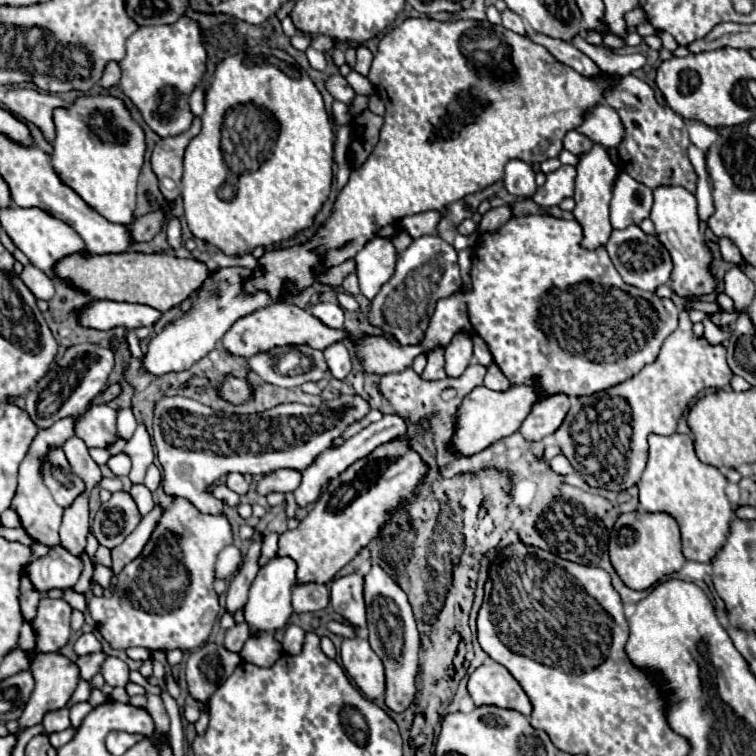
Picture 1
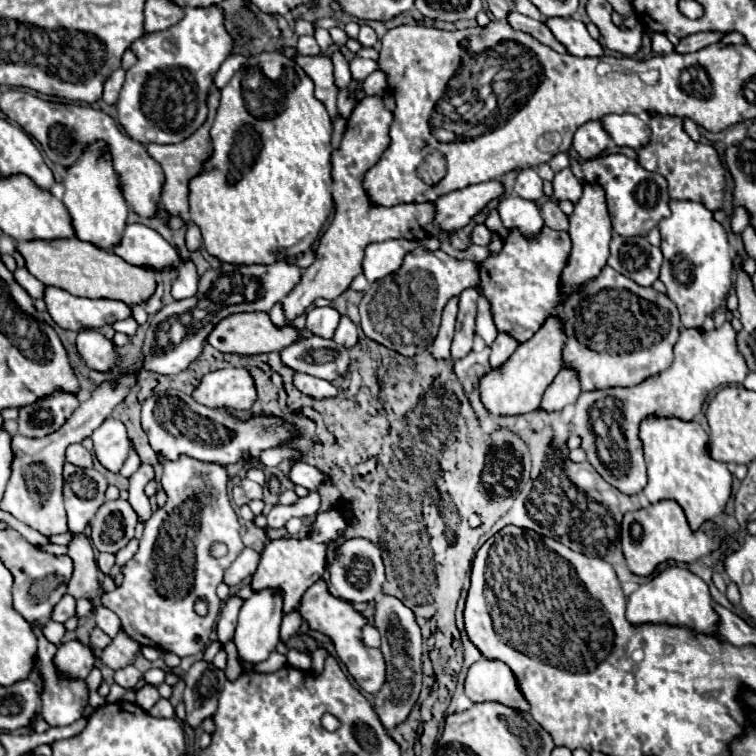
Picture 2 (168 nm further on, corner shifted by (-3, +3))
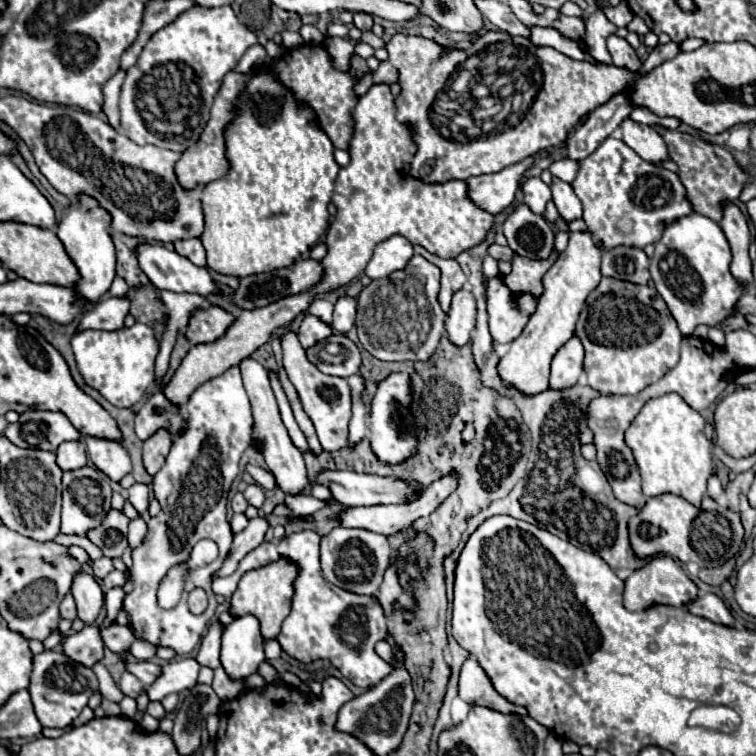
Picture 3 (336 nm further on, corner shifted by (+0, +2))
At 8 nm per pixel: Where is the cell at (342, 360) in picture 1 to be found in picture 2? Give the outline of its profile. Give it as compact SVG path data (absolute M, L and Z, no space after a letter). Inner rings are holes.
M341 317L341 323L339 323L339 327L335 329L333 341L335 341L337 345L343 345L345 349L351 349L351 347L357 343L357 327L351 323L349 317Z

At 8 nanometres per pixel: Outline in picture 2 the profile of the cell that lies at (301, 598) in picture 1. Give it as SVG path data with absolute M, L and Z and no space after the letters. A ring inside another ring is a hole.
M295 607L295 609L291 609L285 617L283 617L283 625L281 625L281 639L283 641L287 641L299 627L301 627L301 623L303 623L303 619L301 619L301 613L299 613L299 609Z

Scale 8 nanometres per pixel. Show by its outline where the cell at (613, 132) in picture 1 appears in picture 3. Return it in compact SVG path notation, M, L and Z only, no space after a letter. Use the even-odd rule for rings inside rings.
M626 118L620 128L622 128L622 140L632 150L636 150L636 154L646 162L658 164L670 158L666 142L662 140L662 134L658 134L652 126L644 126Z

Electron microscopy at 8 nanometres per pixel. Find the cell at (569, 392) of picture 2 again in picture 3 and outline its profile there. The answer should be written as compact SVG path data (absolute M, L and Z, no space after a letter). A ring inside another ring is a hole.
M574 334L554 356L552 360L552 376L550 376L550 388L562 390L570 388L580 380L582 374L582 362L584 362L584 348L578 336Z

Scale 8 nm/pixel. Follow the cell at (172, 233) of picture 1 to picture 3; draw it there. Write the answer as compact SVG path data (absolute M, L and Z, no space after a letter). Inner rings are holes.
M164 290L162 300L168 308L170 322L166 324L166 328L162 332L162 338L160 338L160 352L156 356L156 370L154 370L156 384L168 372L168 360L170 360L170 352L172 352L172 346L176 342L178 332L184 332L184 328L188 324L188 318L196 308L206 306L206 298L202 298L198 294L176 294L176 292Z

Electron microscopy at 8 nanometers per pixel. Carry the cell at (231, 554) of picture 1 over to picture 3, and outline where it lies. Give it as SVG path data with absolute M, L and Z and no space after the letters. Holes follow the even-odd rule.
M302 530L298 534L290 534L290 536L282 538L278 544L262 542L258 548L254 548L250 554L246 554L240 560L238 570L234 574L230 574L226 578L216 578L212 582L212 590L214 590L214 594L222 594L224 598L230 598L232 592L236 590L240 578L244 576L244 572L272 564L274 560L280 560L280 558L294 560L294 564L298 564L298 576L294 580L292 610L282 624L282 632L278 634L280 648L288 656L296 658L302 664L312 664L314 660L326 658L352 684L356 684L360 688L370 688L392 672L392 666L388 662L384 662L374 652L376 642L388 638L382 606L376 596L362 596L362 594L346 592L342 588L326 582L320 572L318 544L320 544L320 536L312 530ZM342 638L364 638L364 644L360 650L354 650L354 648L348 648L348 644Z

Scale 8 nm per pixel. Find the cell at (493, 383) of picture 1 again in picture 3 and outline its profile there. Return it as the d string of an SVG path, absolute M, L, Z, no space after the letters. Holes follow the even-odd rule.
M502 274L488 280L488 314L490 314L490 334L496 344L512 342L520 336L526 320L534 314L536 296L528 292L510 292L502 284Z

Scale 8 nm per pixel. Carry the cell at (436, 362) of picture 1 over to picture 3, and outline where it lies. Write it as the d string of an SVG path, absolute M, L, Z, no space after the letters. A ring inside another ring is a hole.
M416 246L414 250L416 250L420 256L424 256L426 260L430 260L432 264L436 264L436 266L440 268L442 278L440 278L440 296L438 296L438 300L440 300L442 310L448 312L452 294L458 292L458 290L466 284L466 274L462 272L462 268L460 268L460 264L458 264L456 260L444 260L444 258L438 258L438 256L426 252L422 246Z

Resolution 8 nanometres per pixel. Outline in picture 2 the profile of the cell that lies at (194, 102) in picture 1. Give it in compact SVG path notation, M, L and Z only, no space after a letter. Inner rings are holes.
M233 55L233 57L229 57L229 59L221 65L221 69L217 71L211 89L221 89L221 87L225 87L225 85L229 83L229 79L233 77L233 73L235 73L243 63L245 63L245 57L243 57L243 55Z

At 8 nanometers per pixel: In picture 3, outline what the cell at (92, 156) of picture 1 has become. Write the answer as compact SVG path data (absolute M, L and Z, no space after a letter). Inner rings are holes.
M80 196L70 210L64 214L56 230L60 242L66 248L66 254L78 268L78 284L74 284L74 294L84 298L88 304L96 304L108 290L116 276L116 250L110 238L110 216L100 204L90 196Z

